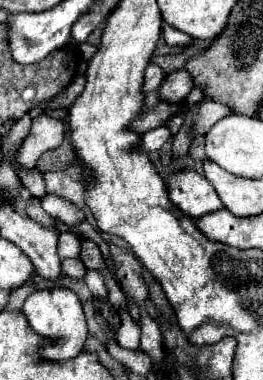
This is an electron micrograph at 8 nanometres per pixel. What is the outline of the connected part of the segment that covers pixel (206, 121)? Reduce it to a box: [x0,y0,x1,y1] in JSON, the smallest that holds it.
[191,102,235,136]

